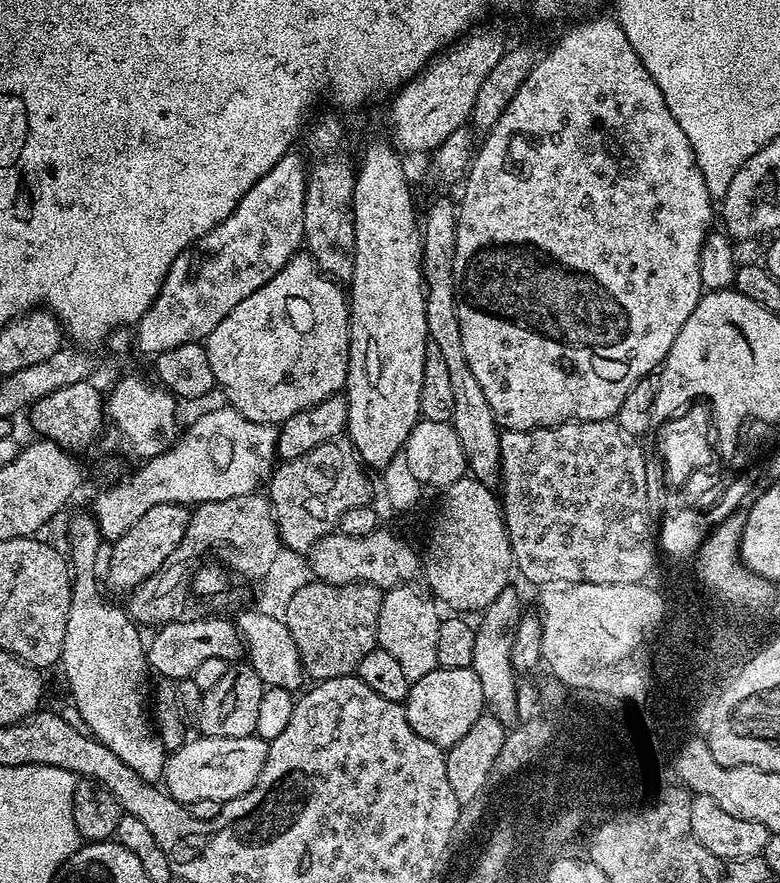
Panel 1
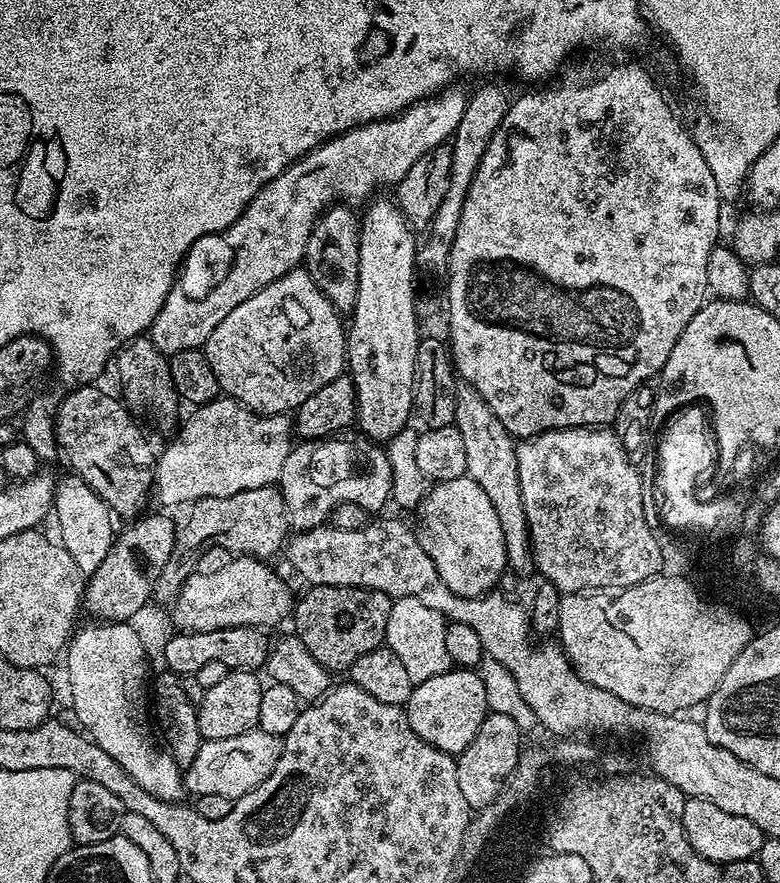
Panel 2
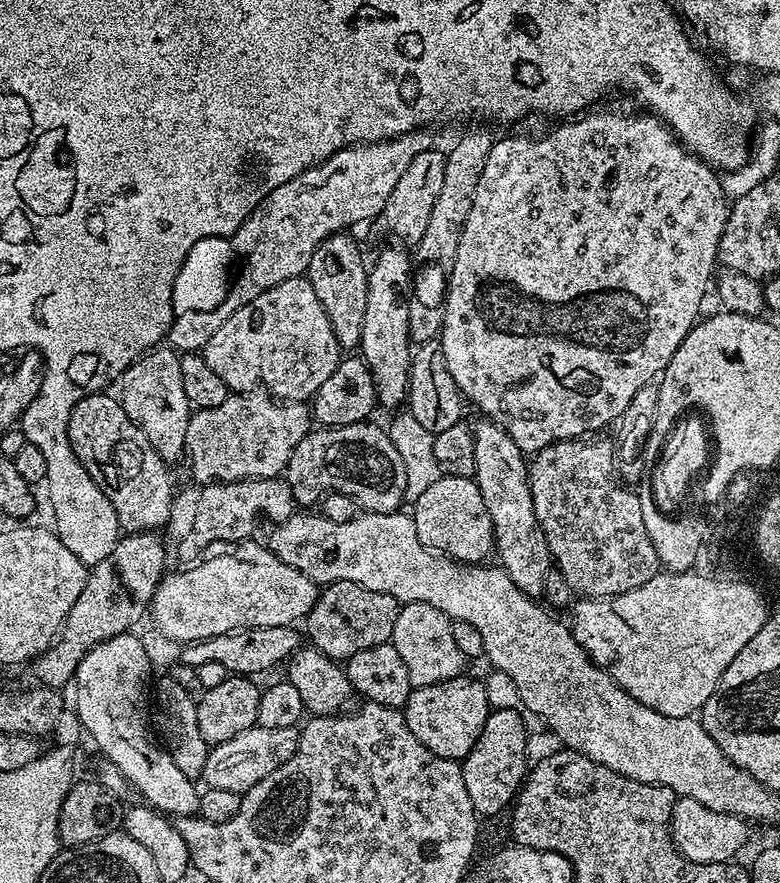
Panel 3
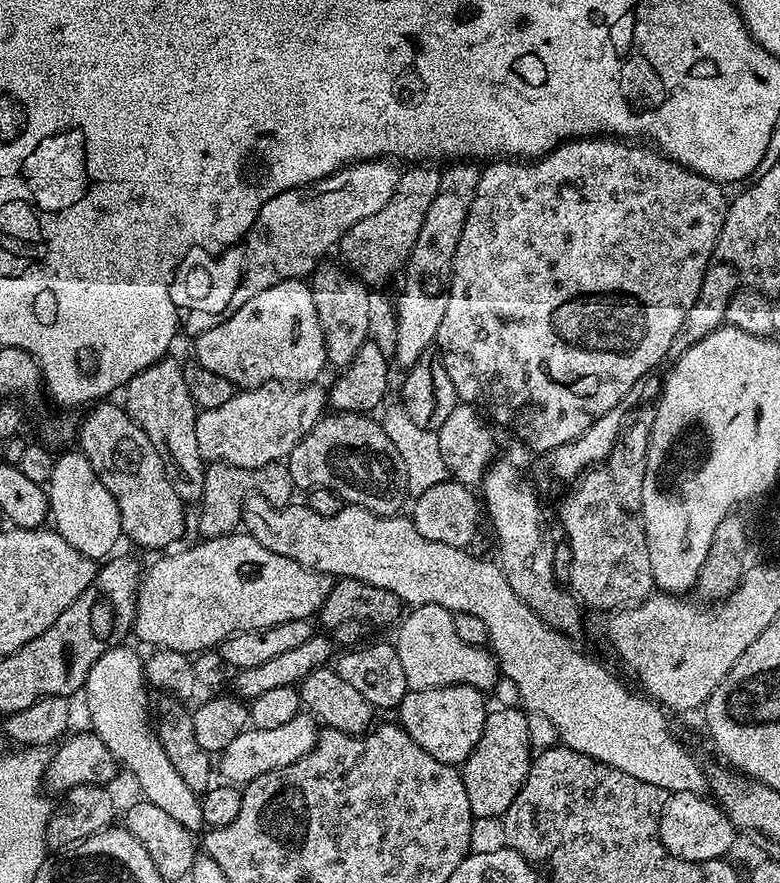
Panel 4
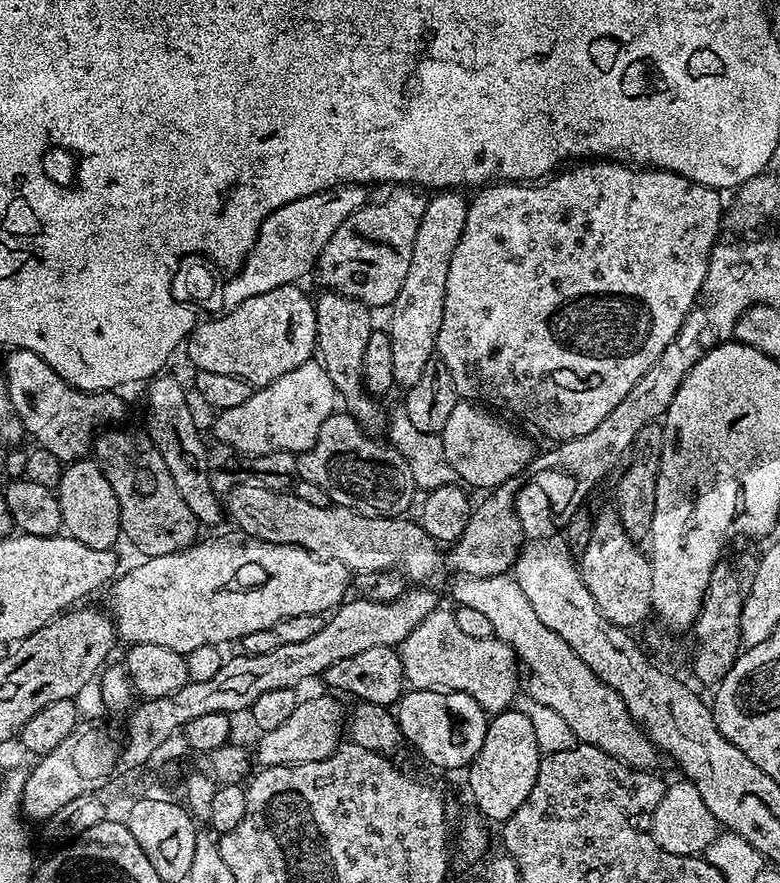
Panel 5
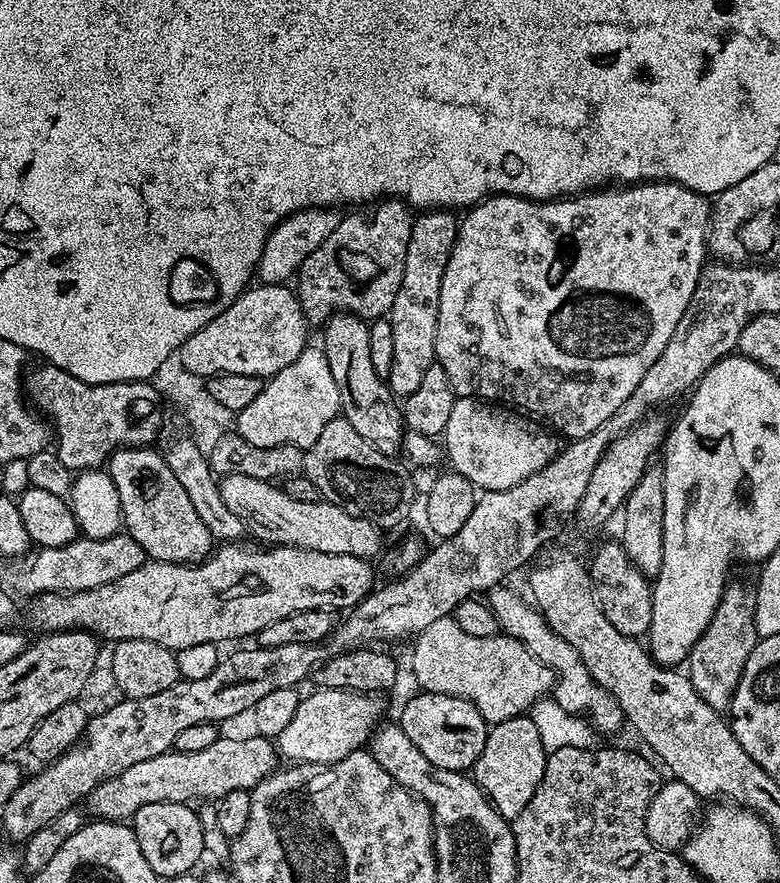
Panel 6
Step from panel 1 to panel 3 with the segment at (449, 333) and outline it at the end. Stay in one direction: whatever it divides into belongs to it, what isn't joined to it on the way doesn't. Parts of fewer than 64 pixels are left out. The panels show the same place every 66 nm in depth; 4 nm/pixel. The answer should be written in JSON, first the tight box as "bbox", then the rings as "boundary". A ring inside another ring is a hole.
{"bbox":[471,418,553,597],"boundary":[[[480,418],[477,424],[471,425],[474,442],[474,470],[472,476],[478,490],[482,490],[482,498],[486,501],[486,511],[492,523],[494,552],[500,560],[499,567],[528,596],[539,597],[549,583],[548,567],[553,567],[552,555],[548,553],[548,543],[538,526],[538,518],[534,514],[534,502],[530,494],[528,481],[529,461],[526,454],[502,430],[502,426],[493,420]]]}

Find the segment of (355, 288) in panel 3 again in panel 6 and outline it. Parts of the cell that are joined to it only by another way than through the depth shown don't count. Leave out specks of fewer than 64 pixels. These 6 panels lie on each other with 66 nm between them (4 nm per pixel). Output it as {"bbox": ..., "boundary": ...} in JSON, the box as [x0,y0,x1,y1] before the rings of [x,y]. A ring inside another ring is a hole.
{"bbox":[322,312,406,454],"boundary":[[[337,312],[323,325],[322,347],[326,360],[330,362],[330,374],[334,374],[334,382],[338,382],[342,419],[350,422],[356,433],[370,442],[370,446],[396,454],[401,451],[406,435],[402,404],[388,389],[387,379],[374,370],[368,325],[369,321],[353,316],[351,312]]]}

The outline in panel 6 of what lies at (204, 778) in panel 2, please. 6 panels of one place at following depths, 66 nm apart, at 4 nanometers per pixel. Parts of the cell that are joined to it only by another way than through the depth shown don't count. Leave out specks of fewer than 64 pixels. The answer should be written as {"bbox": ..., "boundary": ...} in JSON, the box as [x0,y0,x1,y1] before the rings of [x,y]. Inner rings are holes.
{"bbox":[278,688,384,764],"boundary":[[[316,688],[301,699],[298,711],[278,738],[278,752],[285,761],[302,764],[333,764],[346,754],[361,751],[371,741],[384,704],[379,695],[350,690]]]}

